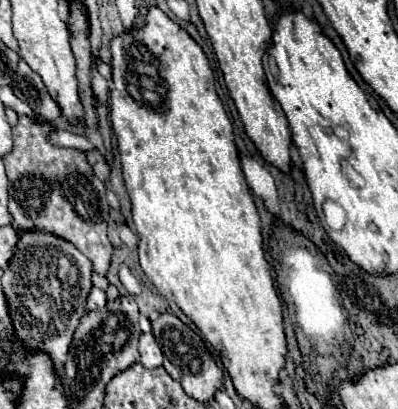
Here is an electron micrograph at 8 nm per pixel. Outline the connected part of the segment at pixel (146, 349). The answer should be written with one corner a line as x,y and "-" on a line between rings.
150,332
140,336
138,350
140,350
140,364
142,366
146,366
146,368
162,366
162,350
160,350
160,346
156,344
156,340

